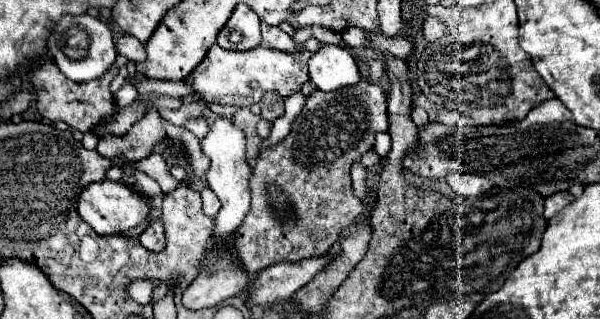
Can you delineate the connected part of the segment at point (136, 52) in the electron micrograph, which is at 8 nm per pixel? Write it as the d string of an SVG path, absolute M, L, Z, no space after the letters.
M120 36L116 40L116 48L118 48L118 54L126 56L128 60L134 60L134 62L140 62L146 58L146 52L144 52L144 44L138 42L134 36Z

